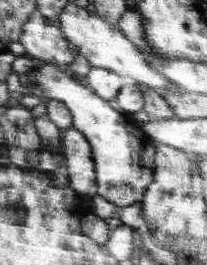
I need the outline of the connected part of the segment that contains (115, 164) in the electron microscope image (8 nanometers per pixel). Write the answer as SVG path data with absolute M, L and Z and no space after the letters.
M43 62L23 78L29 88L41 97L57 99L66 104L72 118L72 127L84 134L91 145L95 165L97 192L116 207L139 203L149 185L155 180L155 151L157 144L137 128L126 113L121 113L101 98L84 82L73 78L62 68Z

